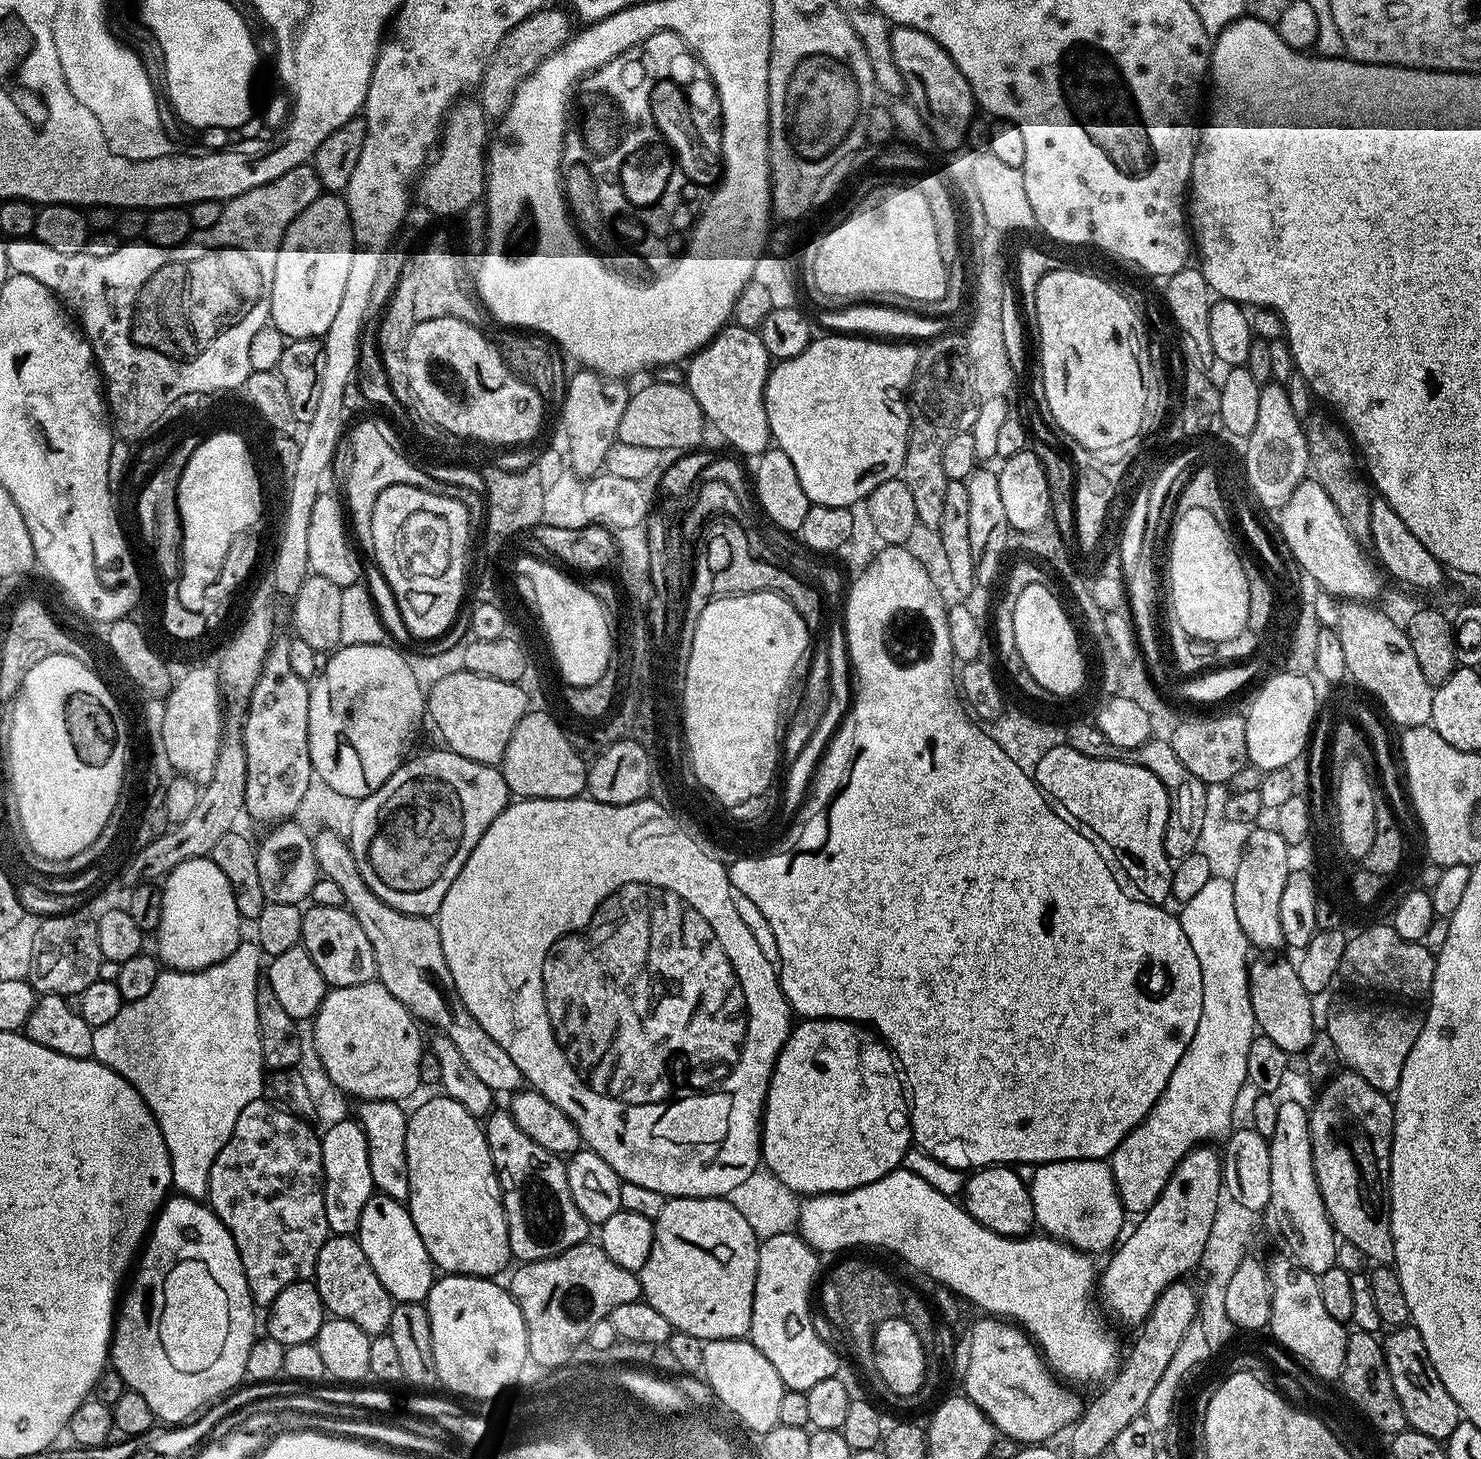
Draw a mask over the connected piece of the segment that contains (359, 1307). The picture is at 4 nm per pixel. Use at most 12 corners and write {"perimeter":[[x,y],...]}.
{"perimeter":[[329,1235],[314,1283],[335,1319],[387,1333],[394,1301],[355,1235]]}

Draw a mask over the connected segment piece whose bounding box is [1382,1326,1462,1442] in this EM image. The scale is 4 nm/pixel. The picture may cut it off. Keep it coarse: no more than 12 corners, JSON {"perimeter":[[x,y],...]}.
{"perimeter":[[1422,1334],[1382,1340],[1408,1428],[1447,1441],[1462,1423]]}

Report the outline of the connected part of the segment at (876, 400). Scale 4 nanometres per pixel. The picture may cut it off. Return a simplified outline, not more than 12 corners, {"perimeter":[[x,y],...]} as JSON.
{"perimeter":[[824,334],[769,371],[809,505],[903,473],[912,342]]}

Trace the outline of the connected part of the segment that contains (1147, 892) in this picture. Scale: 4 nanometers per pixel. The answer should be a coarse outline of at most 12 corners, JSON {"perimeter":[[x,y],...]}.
{"perimeter":[[1063,742],[1034,779],[1131,900],[1169,903],[1168,795]]}

